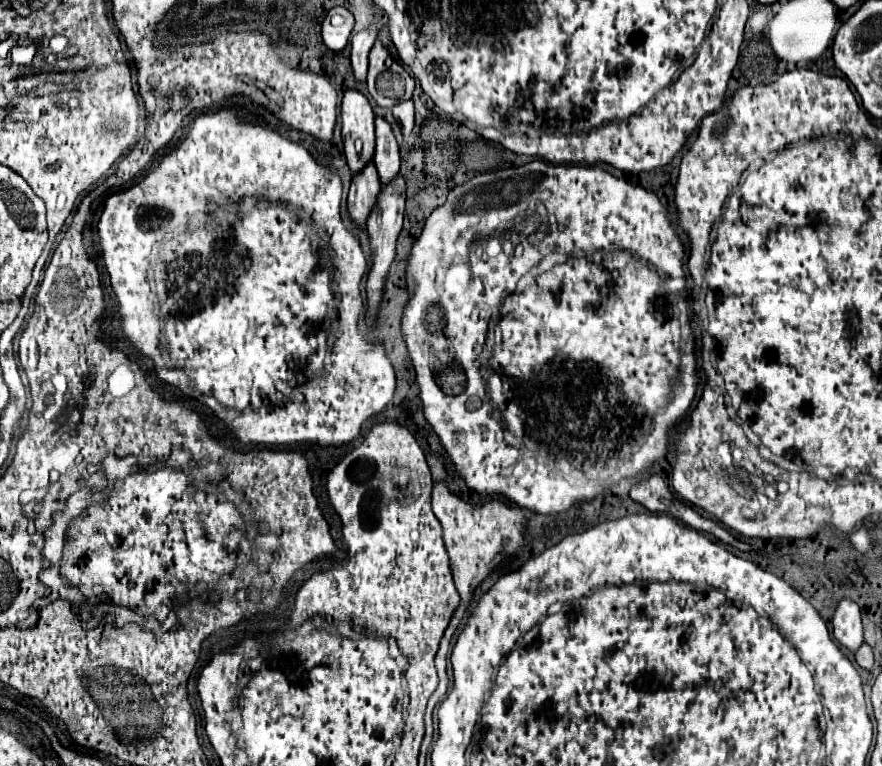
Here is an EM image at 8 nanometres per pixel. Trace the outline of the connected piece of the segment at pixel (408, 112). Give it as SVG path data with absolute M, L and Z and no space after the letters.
M404 101L404 103L396 105L396 107L392 109L392 115L394 115L394 119L400 123L402 135L408 137L410 131L412 131L412 127L414 127L414 103L412 103L412 101Z

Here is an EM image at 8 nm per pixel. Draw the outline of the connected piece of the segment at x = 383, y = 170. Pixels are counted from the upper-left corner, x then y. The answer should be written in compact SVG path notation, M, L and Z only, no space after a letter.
M376 117L376 155L374 155L374 165L380 175L380 183L388 185L398 169L400 169L400 151L396 145L396 139L392 135L390 125L386 119Z

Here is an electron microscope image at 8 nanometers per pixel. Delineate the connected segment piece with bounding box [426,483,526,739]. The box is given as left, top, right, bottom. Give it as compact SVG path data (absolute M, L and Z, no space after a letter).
M438 483L434 485L434 491L432 491L432 507L434 507L434 515L438 517L440 525L442 525L442 539L444 539L444 545L446 545L446 551L448 551L448 557L450 557L450 569L452 569L452 575L454 575L454 583L456 583L456 589L460 593L460 605L458 609L454 611L452 619L450 619L450 625L440 641L440 649L438 649L438 655L436 655L436 669L438 669L438 689L434 691L434 695L430 697L428 701L428 707L426 707L426 739L430 737L432 739L432 709L434 705L440 701L440 697L446 693L446 687L448 687L448 675L446 675L446 659L448 659L448 651L450 651L450 641L452 641L452 635L472 599L472 591L478 587L478 583L508 555L512 555L516 549L520 549L526 539L524 539L524 511L518 509L518 507L510 507L510 505L504 505L500 501L490 501L482 507L474 507L466 501L462 501L460 497L456 497L454 493L448 491L446 483Z

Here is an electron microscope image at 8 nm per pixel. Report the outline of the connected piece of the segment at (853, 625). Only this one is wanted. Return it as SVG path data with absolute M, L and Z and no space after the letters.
M850 599L840 601L832 619L832 635L842 647L846 647L852 653L856 653L858 647L864 643L860 607L854 601Z

